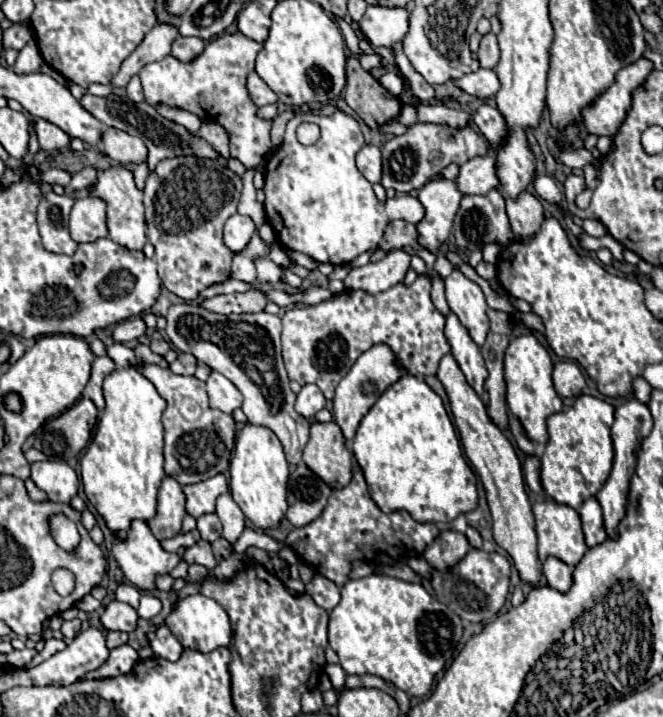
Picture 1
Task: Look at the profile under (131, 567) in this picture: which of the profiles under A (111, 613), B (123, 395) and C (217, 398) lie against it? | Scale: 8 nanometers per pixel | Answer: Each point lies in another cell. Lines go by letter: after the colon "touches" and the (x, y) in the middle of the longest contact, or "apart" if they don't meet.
A: apart
B: touches (129, 527)
C: apart

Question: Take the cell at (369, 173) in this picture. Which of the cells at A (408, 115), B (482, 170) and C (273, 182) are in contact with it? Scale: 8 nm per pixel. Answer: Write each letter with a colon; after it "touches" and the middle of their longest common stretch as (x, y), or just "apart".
A: apart
B: apart
C: touches (359, 170)

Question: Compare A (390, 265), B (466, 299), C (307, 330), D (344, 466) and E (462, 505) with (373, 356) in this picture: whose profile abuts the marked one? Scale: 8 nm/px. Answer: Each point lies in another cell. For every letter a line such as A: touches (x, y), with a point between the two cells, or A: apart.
A: apart
B: apart
C: touches (361, 354)
D: touches (341, 432)
E: touches (371, 407)

